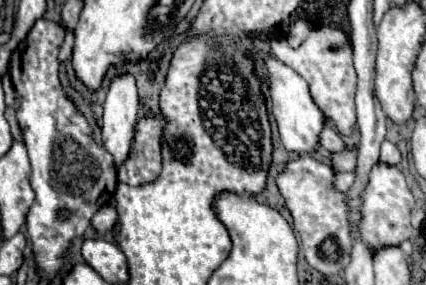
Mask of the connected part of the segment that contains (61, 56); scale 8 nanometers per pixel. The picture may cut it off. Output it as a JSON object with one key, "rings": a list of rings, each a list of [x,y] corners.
{"rings":[[[73,30],[65,32],[65,38],[58,54],[58,60],[64,62],[72,56],[72,47],[74,42]]]}

